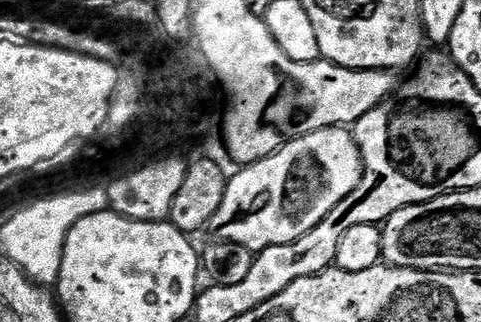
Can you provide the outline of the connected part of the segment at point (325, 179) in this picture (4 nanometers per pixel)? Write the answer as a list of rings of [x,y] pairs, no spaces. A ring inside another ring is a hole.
[[[346,127],[322,128],[304,136],[296,136],[287,141],[275,151],[272,156],[256,164],[248,164],[238,169],[236,176],[232,175],[227,182],[225,202],[221,202],[221,210],[217,210],[215,220],[243,220],[252,212],[255,215],[255,244],[256,249],[262,250],[269,246],[281,246],[285,242],[293,242],[313,226],[317,226],[353,190],[359,185],[363,176],[363,156],[354,135]]]

